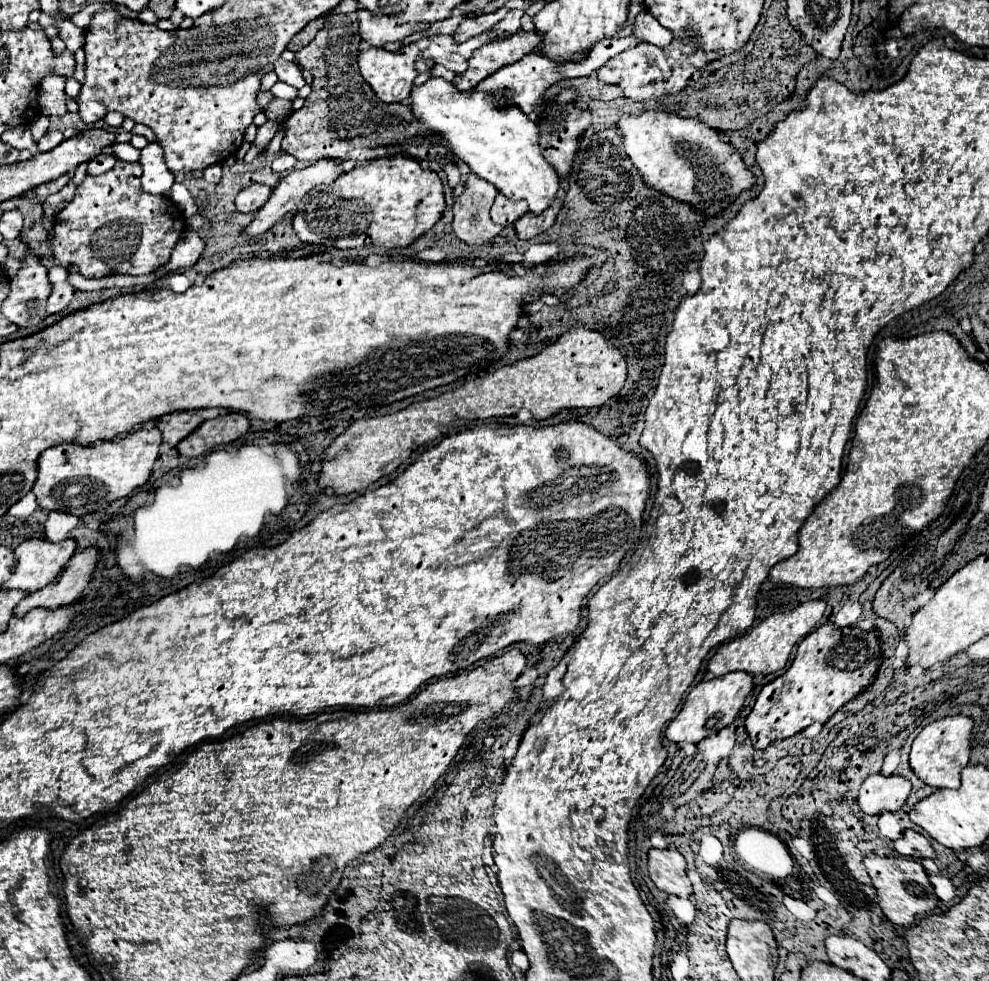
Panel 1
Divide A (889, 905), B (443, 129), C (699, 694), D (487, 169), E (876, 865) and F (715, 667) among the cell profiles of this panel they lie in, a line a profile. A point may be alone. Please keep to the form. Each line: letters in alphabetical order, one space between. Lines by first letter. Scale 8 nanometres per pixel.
A E
B D
C
F

